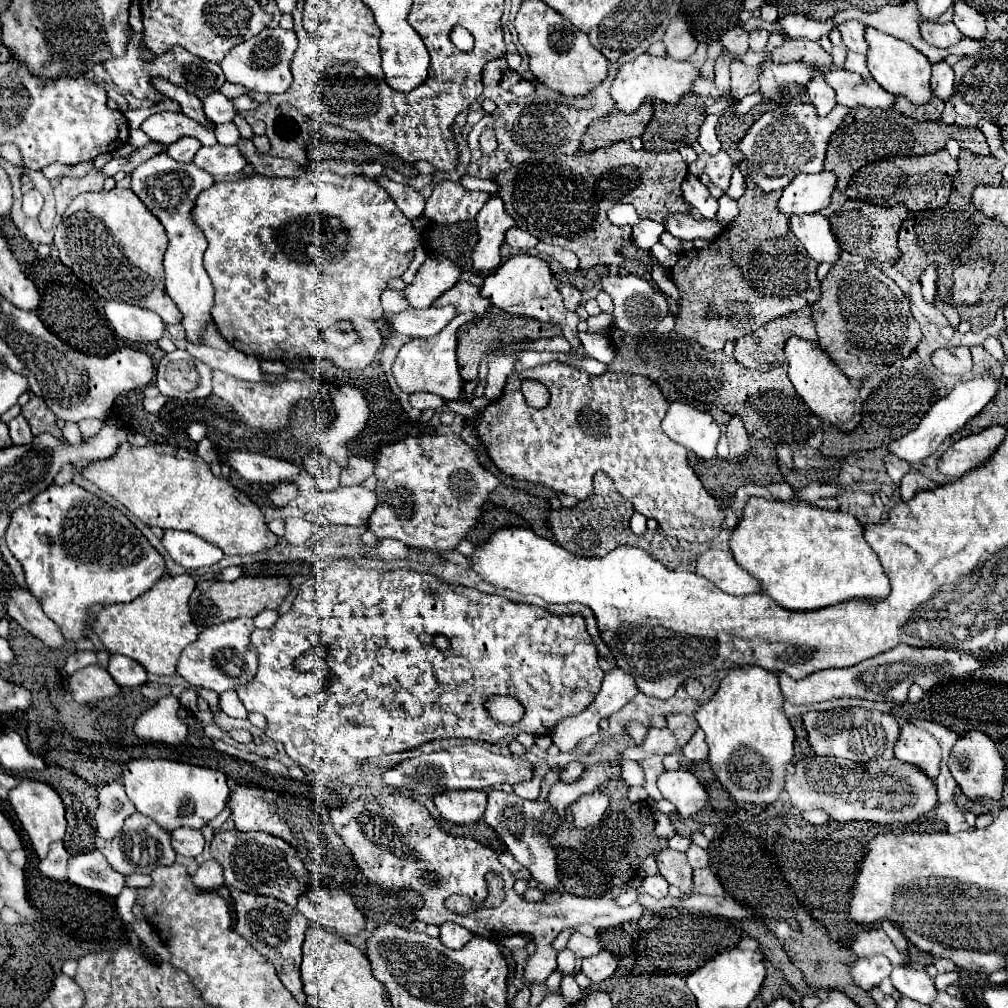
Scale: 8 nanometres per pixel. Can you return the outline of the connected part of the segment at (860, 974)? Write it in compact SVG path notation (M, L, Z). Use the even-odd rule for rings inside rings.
M873 956L873 958L857 958L851 964L851 976L855 984L863 990L875 988L883 978L891 974L893 966L885 956Z

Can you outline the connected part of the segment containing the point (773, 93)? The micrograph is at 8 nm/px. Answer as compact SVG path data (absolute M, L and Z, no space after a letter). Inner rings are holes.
M765 60L761 64L759 74L759 94L763 100L777 102L783 96L797 96L805 92L809 82L815 76L815 68L805 62L789 62L789 64L775 64Z

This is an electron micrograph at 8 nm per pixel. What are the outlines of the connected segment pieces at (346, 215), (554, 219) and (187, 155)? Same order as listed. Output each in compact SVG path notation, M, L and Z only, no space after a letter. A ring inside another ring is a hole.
M321 170L321 172L303 174L299 178L267 178L261 174L253 174L237 182L215 182L211 188L203 190L197 196L193 212L191 212L191 220L207 238L203 265L215 286L215 326L219 334L235 350L255 356L259 360L293 360L293 358L305 358L305 356L327 358L339 368L347 368L347 370L361 370L377 358L377 352L381 350L381 342L383 342L379 326L377 326L379 318L383 316L381 300L379 300L381 292L387 290L389 280L403 276L403 272L407 270L411 262L407 252L413 252L421 244L421 232L417 232L411 226L411 222L403 216L403 212L399 212L395 202L387 194L383 194L383 188L375 180L365 176L339 176L329 170ZM343 320L351 322L357 332L357 342L349 348L339 348L335 346L335 342L329 342L325 338L325 330Z
M615 142L615 144L607 146L607 148L597 148L597 150L591 152L591 154L551 156L551 158L541 160L541 162L535 162L535 164L525 162L525 164L519 164L519 166L515 166L515 168L509 168L509 170L505 170L505 172L501 172L501 174L497 174L497 176L493 178L493 182L497 184L497 192L495 192L493 196L499 196L499 198L503 200L507 214L515 220L515 224L517 224L521 230L531 232L533 236L537 236L537 238L539 238L541 242L545 242L545 244L561 246L561 248L567 248L567 250L575 252L577 258L579 258L579 270L589 270L589 268L593 268L593 266L597 266L597 264L615 264L615 266L621 266L621 264L627 260L627 258L621 254L621 250L635 244L635 242L633 242L633 234L631 234L631 226L615 226L615 224L609 222L607 210L609 210L613 204L617 204L617 202L633 204L635 210L637 210L637 214L639 214L639 218L649 218L649 220L655 220L655 222L665 222L669 214L689 214L688 204L685 204L685 200L683 200L683 196L681 196L681 182L685 180L685 176L687 176L687 164L685 164L683 158L679 156L679 150L661 150L661 152L653 152L653 150L645 150L645 148L643 148L643 150L633 150L629 142Z
M183 138L183 140L177 140L175 144L169 144L167 146L167 154L171 158L175 158L177 162L191 162L195 152L201 148L199 140L195 138Z

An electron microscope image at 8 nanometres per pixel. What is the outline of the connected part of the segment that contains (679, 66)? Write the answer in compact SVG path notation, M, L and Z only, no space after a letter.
M663 22L651 36L641 42L638 48L625 53L617 62L610 64L608 75L599 86L603 86L603 88L607 86L607 96L613 98L615 110L625 112L625 108L629 108L631 102L633 102L633 112L635 112L635 108L639 108L639 104L645 104L645 102L651 102L651 104L683 104L683 98L691 90L693 80L699 78L699 72L689 62L677 62L677 60L671 60L671 58L655 58L655 56L649 56L649 54L642 54L651 44L662 39L667 26L668 23Z

